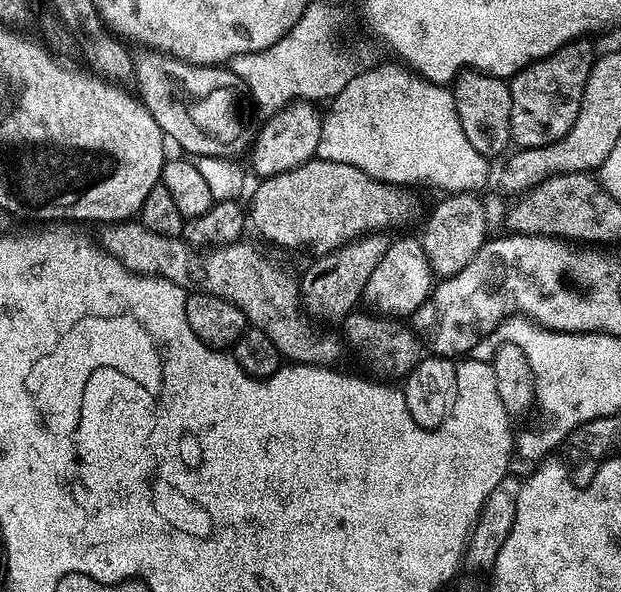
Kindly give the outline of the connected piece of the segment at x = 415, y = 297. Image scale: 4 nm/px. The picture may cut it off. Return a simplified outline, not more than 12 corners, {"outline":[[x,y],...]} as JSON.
{"outline":[[394,239],[364,303],[409,318],[433,291],[420,239]]}

